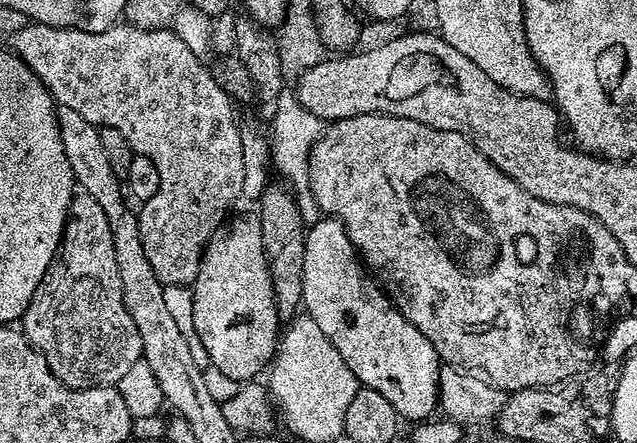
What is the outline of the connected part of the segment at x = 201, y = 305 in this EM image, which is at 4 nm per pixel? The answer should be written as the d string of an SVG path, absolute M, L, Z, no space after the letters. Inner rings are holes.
M255 214L234 216L212 234L206 250L203 251L193 285L193 334L205 348L211 366L217 367L233 380L251 382L263 367L266 369L272 363L281 339L281 321L275 305L259 217Z

